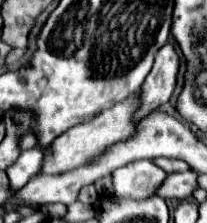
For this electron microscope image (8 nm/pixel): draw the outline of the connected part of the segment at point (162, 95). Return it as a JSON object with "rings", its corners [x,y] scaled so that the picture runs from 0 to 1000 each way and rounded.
{"rings":[[[792,202],[754,238],[744,300],[676,399],[676,480],[657,489],[647,525],[657,543],[715,525],[773,471],[821,453],[850,390],[850,327],[860,327],[860,247],[831,202]]]}

